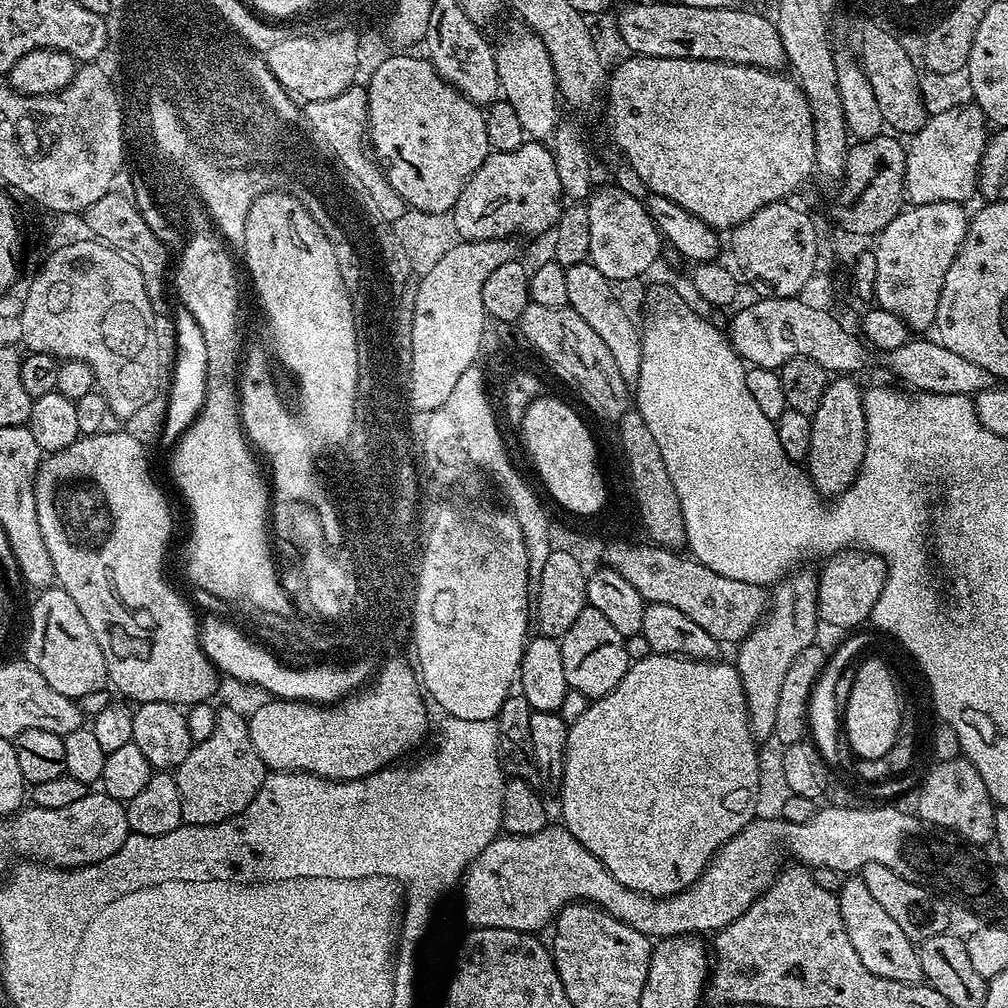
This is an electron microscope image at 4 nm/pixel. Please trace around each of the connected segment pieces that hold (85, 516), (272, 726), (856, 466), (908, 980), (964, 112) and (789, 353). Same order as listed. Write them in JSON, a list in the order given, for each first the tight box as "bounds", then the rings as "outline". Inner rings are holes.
[{"bounds":[34,430,218,706],"outline":[[[111,430],[95,432],[93,436],[81,436],[67,448],[59,448],[57,452],[45,455],[40,461],[40,467],[36,469],[34,483],[38,526],[42,530],[42,538],[50,554],[50,562],[54,562],[55,583],[64,588],[66,594],[70,594],[70,598],[74,598],[78,610],[82,610],[82,618],[86,618],[86,626],[90,626],[94,638],[98,638],[98,646],[102,646],[102,654],[106,658],[106,670],[111,687],[117,693],[120,691],[122,695],[129,696],[124,698],[136,704],[170,702],[191,706],[211,701],[217,695],[218,671],[208,660],[200,645],[198,616],[192,613],[191,606],[164,581],[164,551],[167,550],[168,539],[172,536],[172,512],[168,509],[168,500],[164,497],[163,490],[148,473],[148,452],[144,449],[143,442],[128,432],[111,432]]]},{"bounds":[248,658,429,780],"outline":[[[404,658],[389,659],[379,665],[378,675],[367,687],[337,703],[269,698],[264,706],[248,717],[250,742],[254,742],[254,750],[258,750],[258,758],[262,758],[265,769],[273,772],[309,772],[312,776],[324,776],[328,780],[360,780],[399,761],[396,759],[403,752],[410,751],[427,734],[429,705],[409,661]]]},{"bounds":[806,378,866,498],"outline":[[[836,378],[825,388],[822,402],[812,415],[810,450],[806,471],[816,491],[824,498],[839,498],[856,481],[866,454],[864,392],[852,378]],[[832,496],[832,497],[828,497]]]},{"bounds":[838,878,924,984],"outline":[[[859,878],[845,879],[844,885],[838,893],[840,913],[850,934],[850,942],[854,942],[854,950],[858,950],[858,958],[870,974],[878,978],[890,978],[894,982],[903,984],[918,984],[924,980],[922,962],[917,945],[898,927],[898,922],[882,910],[882,905],[876,901],[874,894],[866,890],[864,881]]]},{"bounds":[904,102,990,204],"outline":[[[974,102],[933,111],[927,122],[907,141],[904,195],[912,204],[954,202],[964,204],[978,192],[980,163],[988,144],[990,125]]]},{"bounds":[728,297,865,376],"outline":[[[763,297],[754,302],[733,318],[728,329],[732,348],[747,365],[775,371],[786,361],[804,357],[836,376],[855,375],[865,366],[865,343],[858,336],[851,336],[831,311],[808,308],[799,297]]]}]

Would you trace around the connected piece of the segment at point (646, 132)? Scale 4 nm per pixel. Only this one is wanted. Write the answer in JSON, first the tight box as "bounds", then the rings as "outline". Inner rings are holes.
{"bounds":[606,55,816,230],"outline":[[[633,55],[620,62],[610,74],[606,89],[606,108],[608,104],[608,120],[612,123],[612,140],[624,151],[623,159],[638,172],[649,193],[670,198],[682,210],[694,214],[717,230],[731,230],[746,222],[758,210],[767,204],[779,204],[787,201],[791,192],[796,192],[808,179],[813,179],[816,167],[816,151],[814,150],[814,122],[810,114],[810,106],[806,94],[791,75],[780,70],[755,68],[745,64],[727,64],[713,60],[687,60],[686,58],[650,58]]]}

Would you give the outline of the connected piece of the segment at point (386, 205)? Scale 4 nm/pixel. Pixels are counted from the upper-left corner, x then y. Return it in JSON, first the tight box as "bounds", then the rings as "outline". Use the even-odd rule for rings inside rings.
{"bounds":[303,82,406,222],"outline":[[[357,82],[349,86],[338,96],[338,98],[330,98],[326,100],[310,100],[303,105],[304,118],[308,120],[310,126],[318,132],[318,136],[322,138],[330,150],[336,156],[338,162],[350,174],[356,182],[361,184],[361,190],[366,190],[371,195],[371,199],[375,201],[378,214],[389,222],[403,221],[406,215],[406,205],[404,199],[390,186],[390,182],[384,173],[380,170],[380,165],[370,155],[369,149],[366,147],[366,133],[368,130],[368,90],[363,83]]]}

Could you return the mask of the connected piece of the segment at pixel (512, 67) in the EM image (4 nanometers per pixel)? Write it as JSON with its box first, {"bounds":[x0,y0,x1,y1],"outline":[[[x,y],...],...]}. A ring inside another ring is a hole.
{"bounds":[495,37,562,142],"outline":[[[525,37],[510,38],[500,48],[497,47],[495,53],[500,86],[505,101],[514,108],[525,135],[533,141],[546,142],[555,135],[562,116],[558,108],[559,88],[545,44],[536,37]]]}

